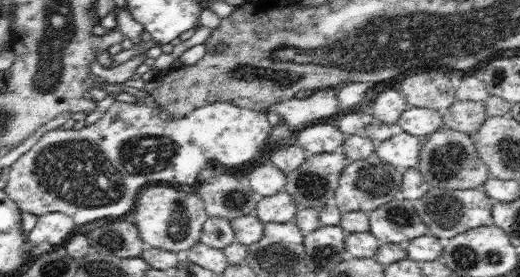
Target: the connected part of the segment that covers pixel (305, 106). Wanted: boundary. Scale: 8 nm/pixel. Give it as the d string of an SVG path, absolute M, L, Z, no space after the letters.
M338 87L322 88L314 91L306 98L293 98L281 103L273 103L267 107L267 112L276 109L291 129L303 127L306 123L321 119L331 113L337 113L339 98L337 98Z

